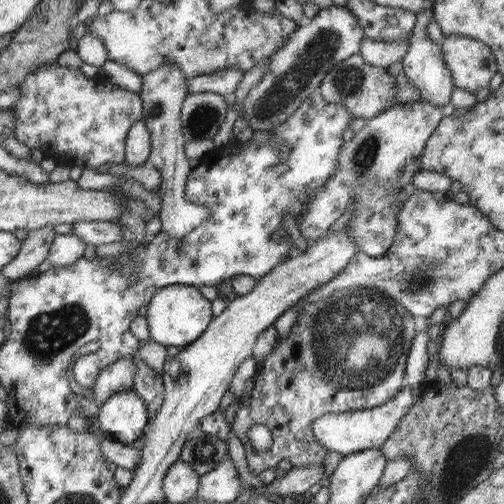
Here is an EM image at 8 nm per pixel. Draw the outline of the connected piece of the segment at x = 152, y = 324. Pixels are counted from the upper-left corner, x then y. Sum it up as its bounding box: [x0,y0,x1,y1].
[146,284,213,348]

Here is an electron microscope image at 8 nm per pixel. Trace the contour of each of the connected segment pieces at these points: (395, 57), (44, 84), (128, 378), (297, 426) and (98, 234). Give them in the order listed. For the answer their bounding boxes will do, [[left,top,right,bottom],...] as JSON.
[[359,36,408,68],[9,61,143,168],[92,356,136,408],[231,286,415,475],[73,221,123,246]]

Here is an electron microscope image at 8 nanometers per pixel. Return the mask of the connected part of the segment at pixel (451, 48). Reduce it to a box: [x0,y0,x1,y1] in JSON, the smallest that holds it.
[442,35,497,93]

